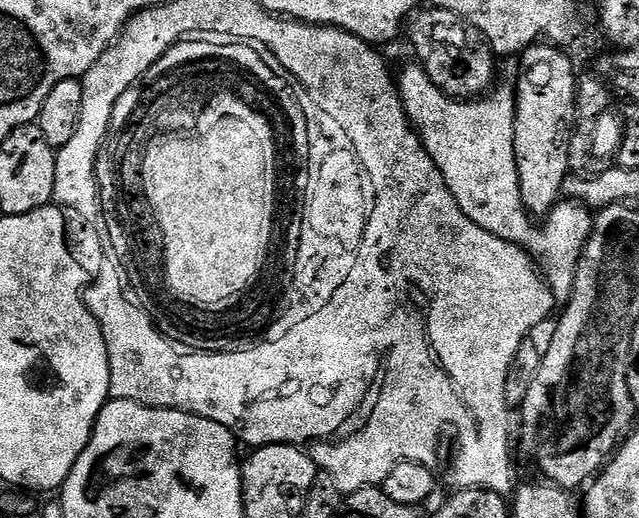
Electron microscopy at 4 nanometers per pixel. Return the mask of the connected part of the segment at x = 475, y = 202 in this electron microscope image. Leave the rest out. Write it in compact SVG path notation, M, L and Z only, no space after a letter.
M412 65L402 72L401 78L399 74L395 82L397 92L401 96L401 107L405 110L409 125L420 136L427 156L431 156L431 160L435 162L435 168L439 168L451 196L455 196L461 211L475 224L479 224L479 228L491 232L491 236L499 236L499 240L507 240L521 247L533 259L541 277L548 282L554 299L561 304L568 302L573 294L575 272L581 259L581 251L585 249L585 242L593 231L594 215L590 207L580 201L562 200L542 221L545 222L542 226L536 226L533 223L536 221L525 209L521 199L519 176L513 155L513 121L517 115L514 87L498 85L476 100L458 100L447 97L442 90L435 88L435 84L431 84L431 80L420 65Z

